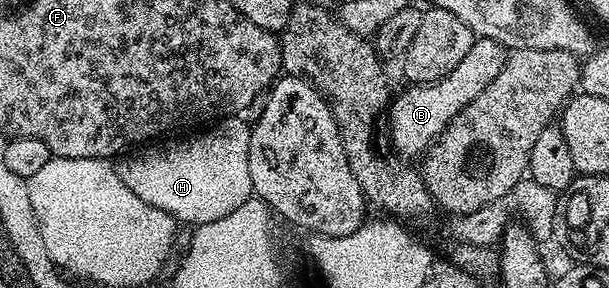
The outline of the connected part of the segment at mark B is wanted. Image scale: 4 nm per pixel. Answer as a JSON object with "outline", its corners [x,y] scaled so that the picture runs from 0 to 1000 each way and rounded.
{"outline":[[[787,128],[775,149],[768,191],[736,247],[721,281],[709,281],[703,295],[673,302],[668,323],[660,323],[645,340],[637,365],[637,410],[640,406],[640,490],[647,500],[647,517],[655,549],[667,545],[691,549],[700,521],[719,486],[721,469],[732,451],[736,427],[782,330],[821,260],[834,194],[831,160],[814,149],[800,128]]]}

